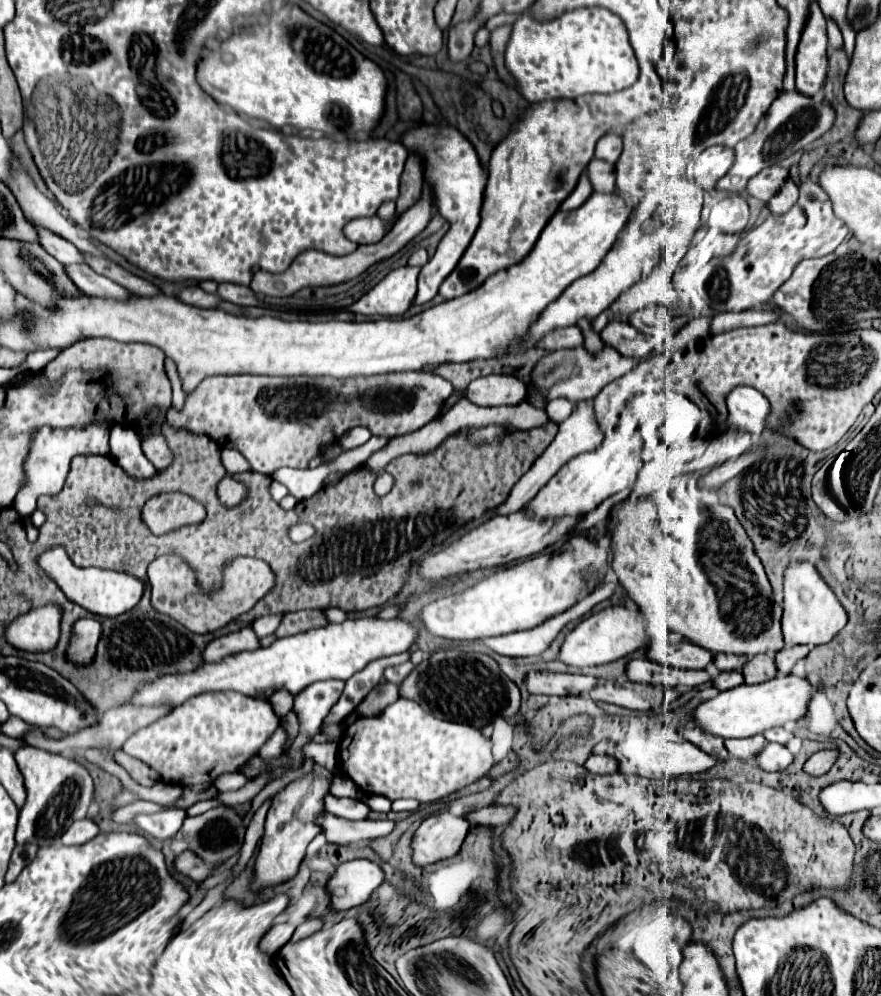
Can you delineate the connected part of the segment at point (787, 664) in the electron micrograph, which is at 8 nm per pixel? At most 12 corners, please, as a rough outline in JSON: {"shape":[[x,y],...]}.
{"shape":[[808,645],[784,647],[776,653],[776,669],[788,675],[798,659],[808,655]]}

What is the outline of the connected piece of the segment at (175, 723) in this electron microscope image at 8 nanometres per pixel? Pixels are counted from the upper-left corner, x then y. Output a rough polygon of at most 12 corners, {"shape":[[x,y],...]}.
{"shape":[[200,693],[122,751],[166,783],[238,771],[280,719],[268,701]]}

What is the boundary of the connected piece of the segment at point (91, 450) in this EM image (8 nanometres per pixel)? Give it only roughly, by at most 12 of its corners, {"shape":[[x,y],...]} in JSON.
{"shape":[[108,425],[42,427],[26,459],[14,509],[62,489],[76,455],[108,455]]}

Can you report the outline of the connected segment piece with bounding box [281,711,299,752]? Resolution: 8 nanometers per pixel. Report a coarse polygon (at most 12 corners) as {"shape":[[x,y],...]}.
{"shape":[[293,711],[281,720],[288,734],[284,752],[299,733],[299,722]]}

